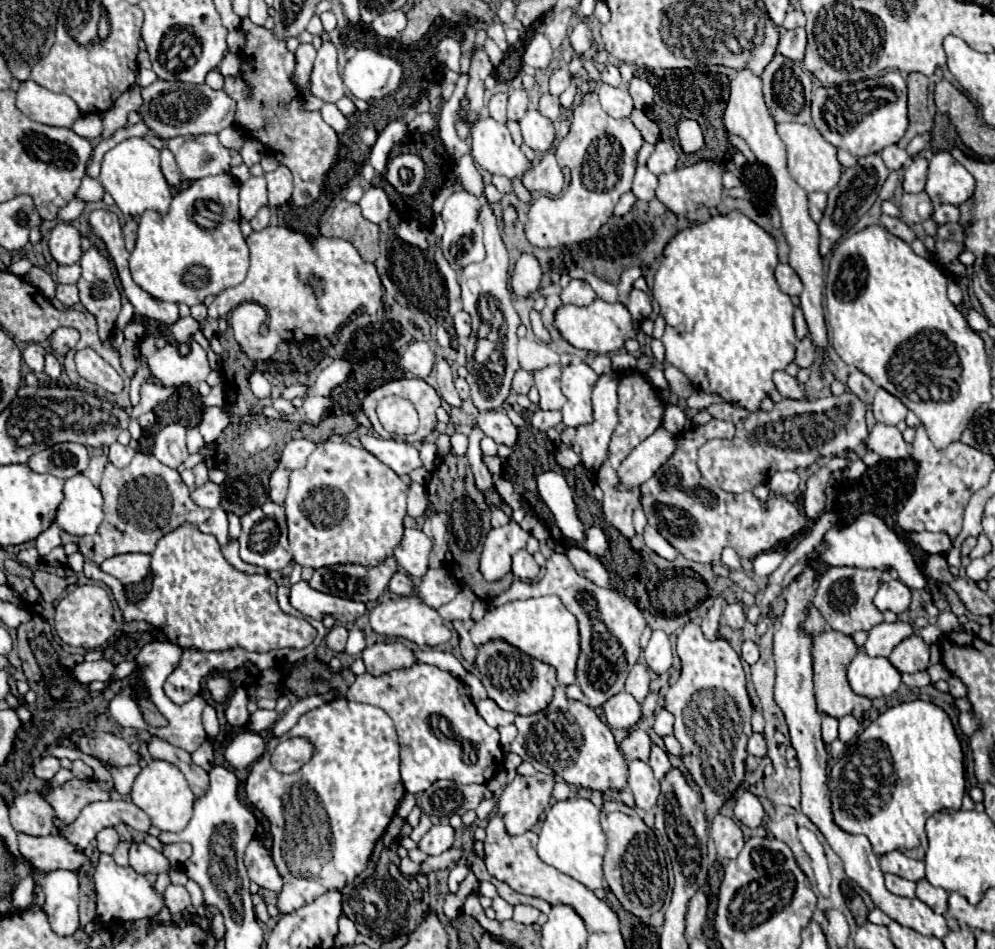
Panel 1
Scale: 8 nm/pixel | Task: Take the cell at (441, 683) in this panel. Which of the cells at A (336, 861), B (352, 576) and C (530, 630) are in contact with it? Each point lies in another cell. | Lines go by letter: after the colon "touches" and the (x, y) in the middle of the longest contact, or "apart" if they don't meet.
A: touches (395, 731)
B: apart
C: apart

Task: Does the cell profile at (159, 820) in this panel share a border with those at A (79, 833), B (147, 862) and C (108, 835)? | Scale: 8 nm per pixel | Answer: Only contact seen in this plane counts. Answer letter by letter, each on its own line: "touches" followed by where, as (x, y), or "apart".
A: touches (142, 810)
B: apart
C: apart

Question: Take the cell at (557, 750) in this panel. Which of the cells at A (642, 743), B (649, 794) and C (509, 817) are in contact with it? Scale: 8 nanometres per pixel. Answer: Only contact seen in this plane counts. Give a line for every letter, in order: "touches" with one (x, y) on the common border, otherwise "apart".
A: touches (623, 755)
B: touches (627, 774)
C: touches (547, 773)

